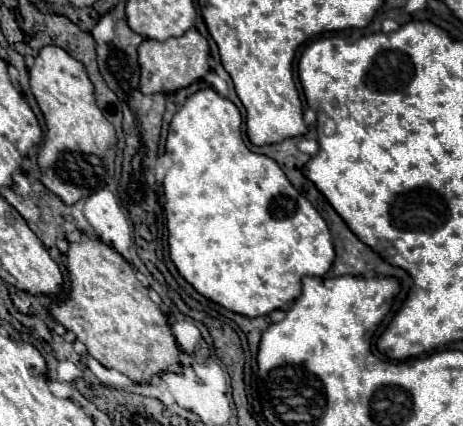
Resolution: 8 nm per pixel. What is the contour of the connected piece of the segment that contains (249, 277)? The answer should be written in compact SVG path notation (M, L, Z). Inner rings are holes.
M212 87L200 89L196 93L192 93L186 103L178 109L178 113L172 117L170 123L170 131L168 131L168 139L166 139L166 153L172 157L172 167L166 171L164 177L164 193L166 193L166 215L168 215L168 243L170 243L170 257L174 261L174 265L178 267L180 275L204 297L212 299L214 303L234 311L234 313L242 313L246 317L260 317L260 315L268 315L274 309L280 309L282 305L286 305L288 301L294 301L300 291L302 291L302 277L304 275L318 275L322 277L332 261L334 261L334 245L332 245L332 235L328 231L326 221L322 219L322 215L312 207L312 203L298 193L292 183L288 181L288 177L284 175L284 171L278 167L278 163L266 155L260 153L252 153L242 139L242 117L238 107L230 101L220 97Z

